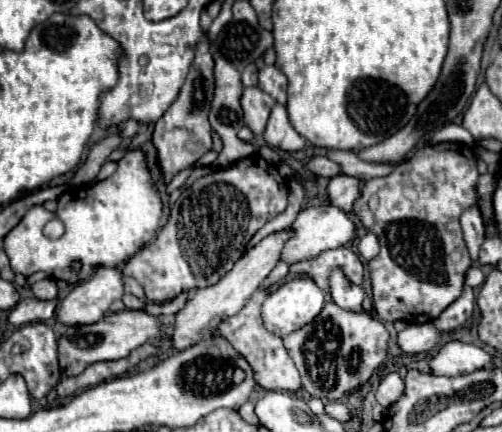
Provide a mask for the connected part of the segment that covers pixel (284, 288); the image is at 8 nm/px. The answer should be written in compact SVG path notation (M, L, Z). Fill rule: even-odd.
M295 277L289 279L287 283L279 285L277 289L273 289L269 293L269 297L263 303L261 309L261 317L263 317L263 325L267 331L271 331L277 337L285 337L297 329L301 329L303 325L307 325L309 321L313 321L321 309L325 305L325 295L321 293L321 289L315 285L313 279L309 277Z

